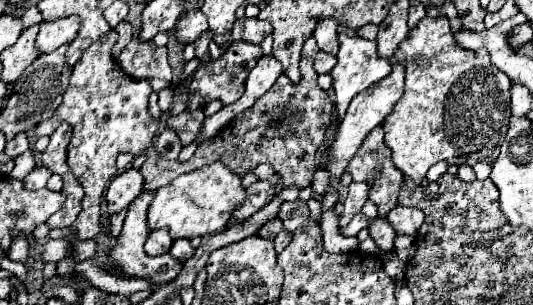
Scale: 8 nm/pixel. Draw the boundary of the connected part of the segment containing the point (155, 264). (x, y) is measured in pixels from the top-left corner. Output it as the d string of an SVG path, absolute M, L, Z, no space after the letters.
M140 193L130 203L130 209L128 209L128 215L126 215L126 221L124 221L124 227L122 227L122 233L120 233L118 243L116 243L116 247L112 249L110 255L112 255L114 263L120 267L122 275L126 275L126 277L150 277L152 279L152 289L158 289L164 281L172 281L174 277L178 277L178 273L182 271L182 263L176 261L170 253L158 255L158 257L148 257L144 253L144 241L146 241L146 235L148 235L146 213L148 213L148 205L150 205L152 197L154 197L154 193Z

